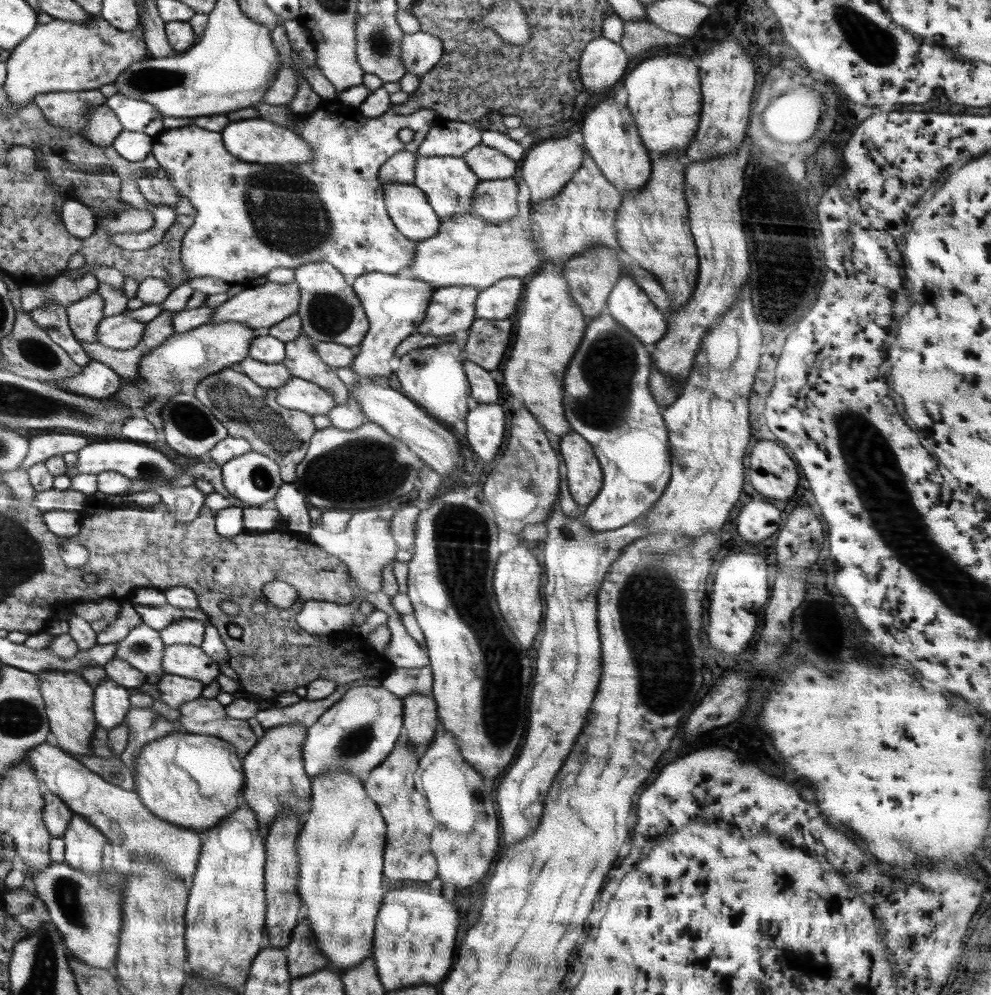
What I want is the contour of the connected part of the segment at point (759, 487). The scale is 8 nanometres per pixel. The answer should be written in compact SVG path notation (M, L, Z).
M760 440L749 455L750 484L766 500L788 500L798 486L794 460L770 440Z

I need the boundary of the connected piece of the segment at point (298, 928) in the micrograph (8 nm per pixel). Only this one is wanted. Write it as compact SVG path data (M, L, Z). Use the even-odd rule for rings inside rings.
M308 919L298 922L291 934L291 941L285 947L285 955L287 958L287 967L290 978L300 978L315 971L322 970L328 966L329 960L323 955L323 952L317 948L316 937L308 926Z

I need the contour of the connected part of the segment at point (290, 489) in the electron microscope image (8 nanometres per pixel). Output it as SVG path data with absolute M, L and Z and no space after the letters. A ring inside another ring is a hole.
M282 483L278 487L271 506L280 513L280 519L286 522L291 534L302 536L302 532L306 532L307 535L315 525L310 522L310 506L306 503L305 495L293 483Z

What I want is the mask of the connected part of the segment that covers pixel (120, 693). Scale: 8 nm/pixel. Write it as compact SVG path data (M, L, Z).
M107 678L96 686L95 715L102 728L112 729L125 722L125 716L131 710L132 693Z

